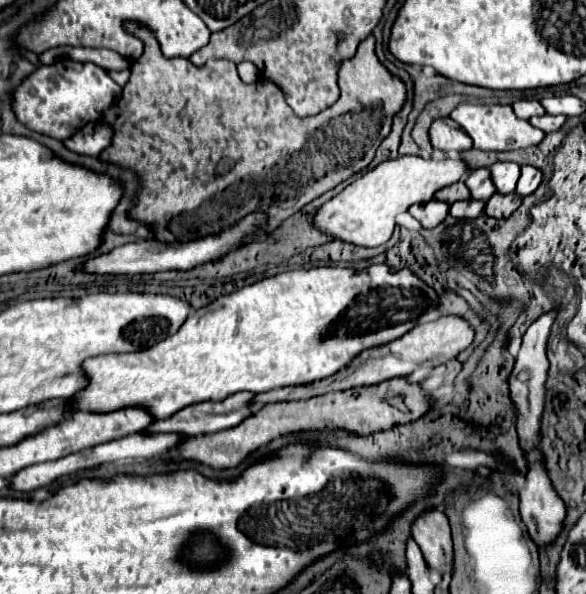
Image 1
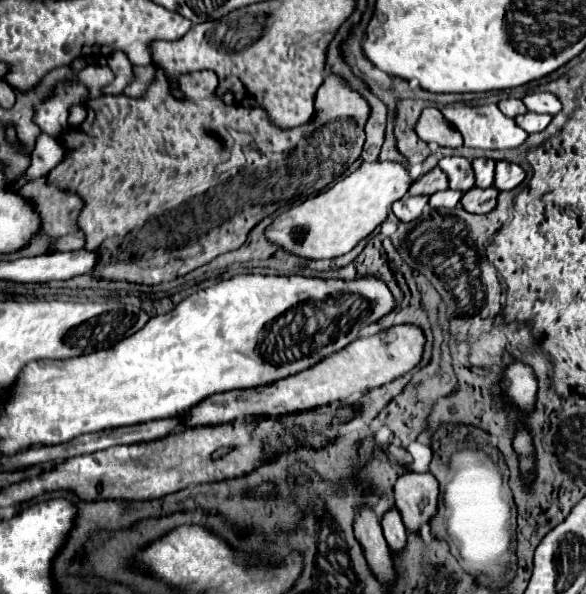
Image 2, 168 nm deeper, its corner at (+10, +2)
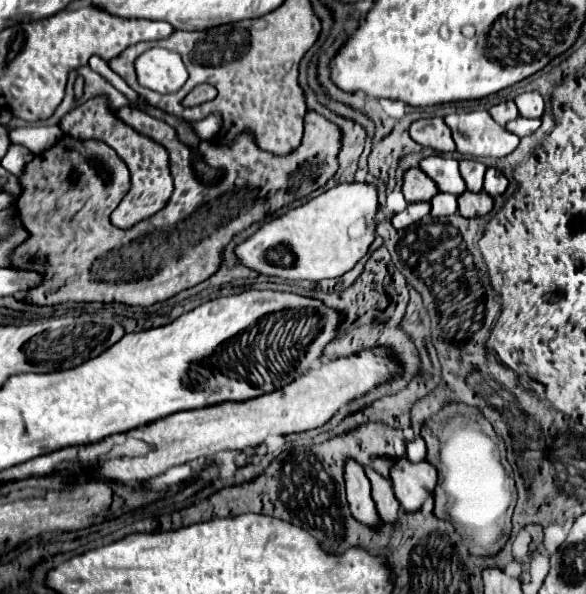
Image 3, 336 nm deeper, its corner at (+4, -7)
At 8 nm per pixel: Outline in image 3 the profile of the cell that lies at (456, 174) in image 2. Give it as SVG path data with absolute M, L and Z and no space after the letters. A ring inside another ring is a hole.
M432 155L420 161L420 169L438 185L438 191L460 195L466 191L466 183L460 177L458 161L442 155Z

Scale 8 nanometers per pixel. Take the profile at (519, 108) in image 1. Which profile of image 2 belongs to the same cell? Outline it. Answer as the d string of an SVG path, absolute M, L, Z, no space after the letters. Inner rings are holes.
M502 100L498 106L508 118L516 118L518 114L526 114L526 108L524 108L522 100Z

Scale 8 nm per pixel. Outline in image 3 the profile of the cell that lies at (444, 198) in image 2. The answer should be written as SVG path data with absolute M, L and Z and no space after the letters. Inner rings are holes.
M436 193L436 195L432 197L430 205L432 205L430 215L436 217L436 219L438 219L438 217L448 217L448 215L456 213L456 209L458 209L456 197L454 197L452 193Z

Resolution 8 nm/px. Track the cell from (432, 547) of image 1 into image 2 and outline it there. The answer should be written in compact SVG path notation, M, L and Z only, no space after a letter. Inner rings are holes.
M410 472L394 484L396 508L408 532L420 532L438 512L438 482L432 474Z

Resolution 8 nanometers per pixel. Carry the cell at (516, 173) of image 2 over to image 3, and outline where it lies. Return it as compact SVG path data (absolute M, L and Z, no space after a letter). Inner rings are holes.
M490 167L486 169L486 177L484 177L484 191L490 195L490 197L496 197L496 195L502 195L508 187L508 179L504 177L504 173L500 173L498 169Z

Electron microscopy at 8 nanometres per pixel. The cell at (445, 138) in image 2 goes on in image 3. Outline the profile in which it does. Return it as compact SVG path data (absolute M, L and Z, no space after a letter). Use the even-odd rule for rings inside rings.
M442 117L414 121L410 127L410 137L416 143L420 143L424 147L432 147L438 153L450 153L456 149L454 141L452 141L452 133Z

